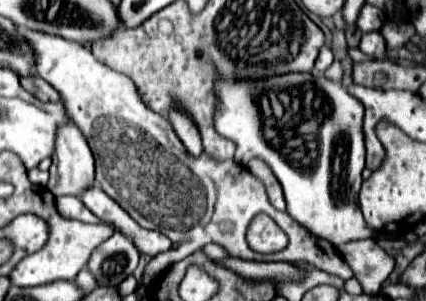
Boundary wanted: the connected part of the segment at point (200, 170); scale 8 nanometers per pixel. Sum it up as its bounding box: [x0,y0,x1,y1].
[16,26,352,280]

